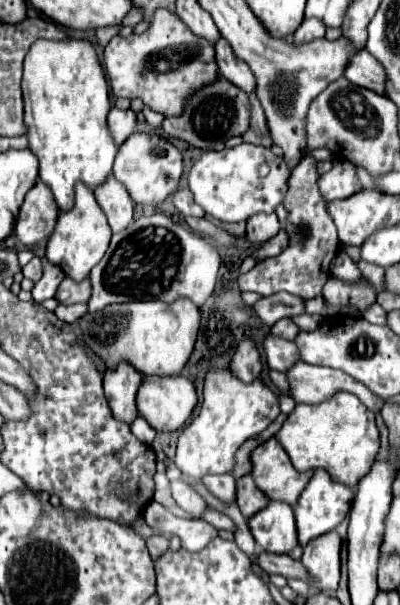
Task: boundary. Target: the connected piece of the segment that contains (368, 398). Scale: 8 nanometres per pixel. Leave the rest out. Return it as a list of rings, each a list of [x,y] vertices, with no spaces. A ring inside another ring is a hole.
[[[297,362],[287,372],[291,394],[295,402],[305,404],[321,404],[325,400],[331,400],[337,392],[351,392],[355,394],[371,412],[379,414],[383,408],[383,402],[379,396],[375,396],[367,386],[363,386],[353,376],[327,368],[327,366],[313,366],[307,362]]]

